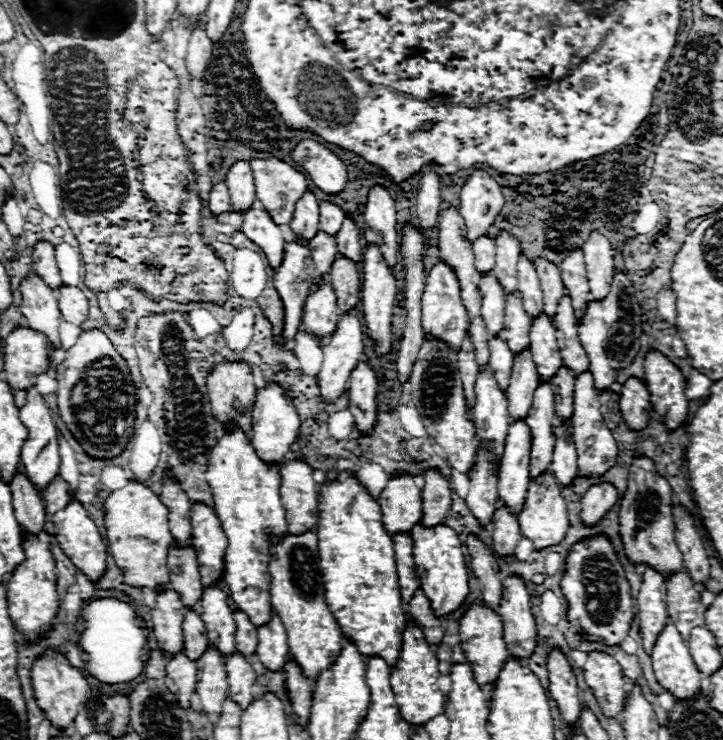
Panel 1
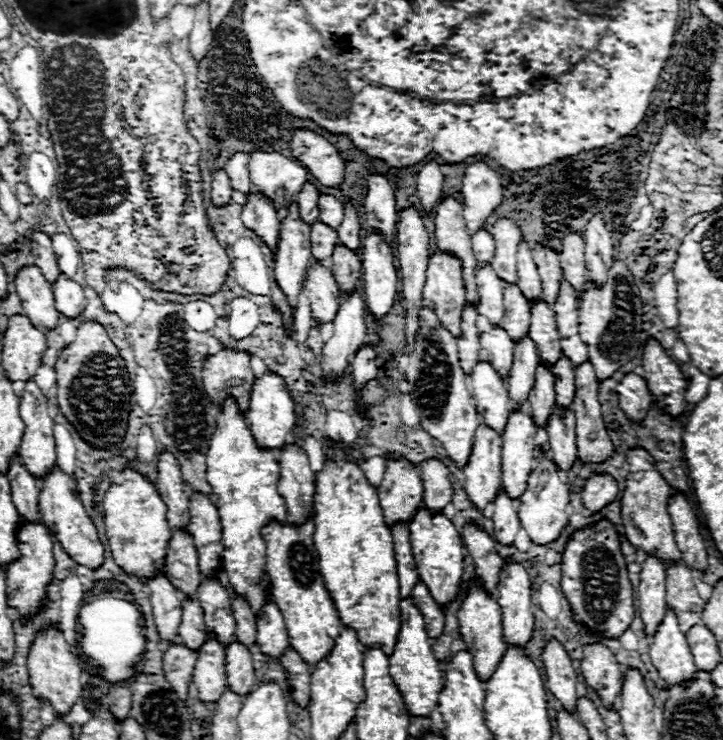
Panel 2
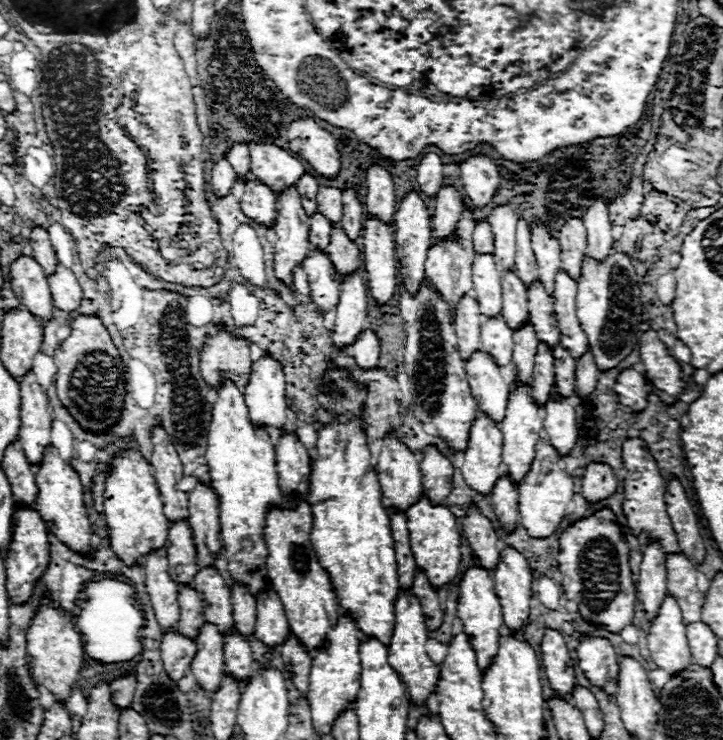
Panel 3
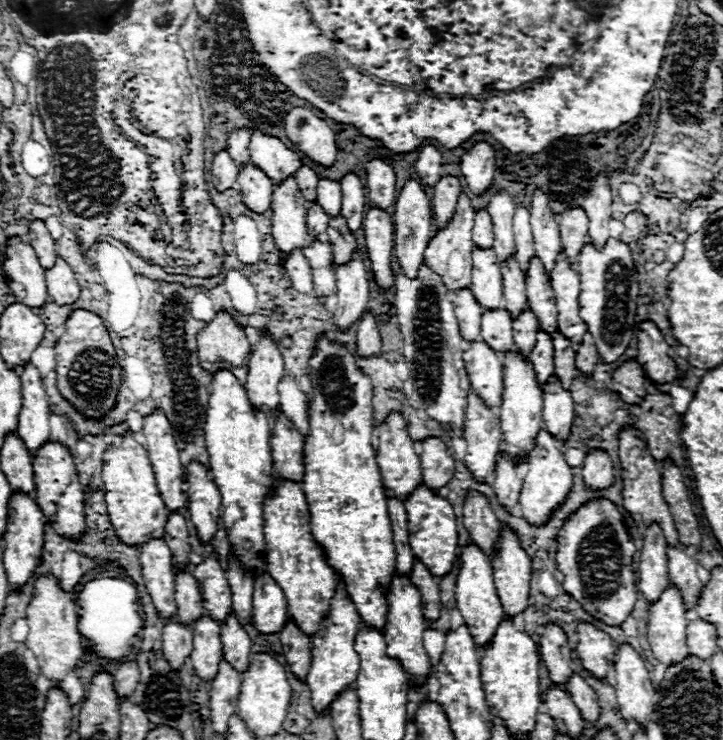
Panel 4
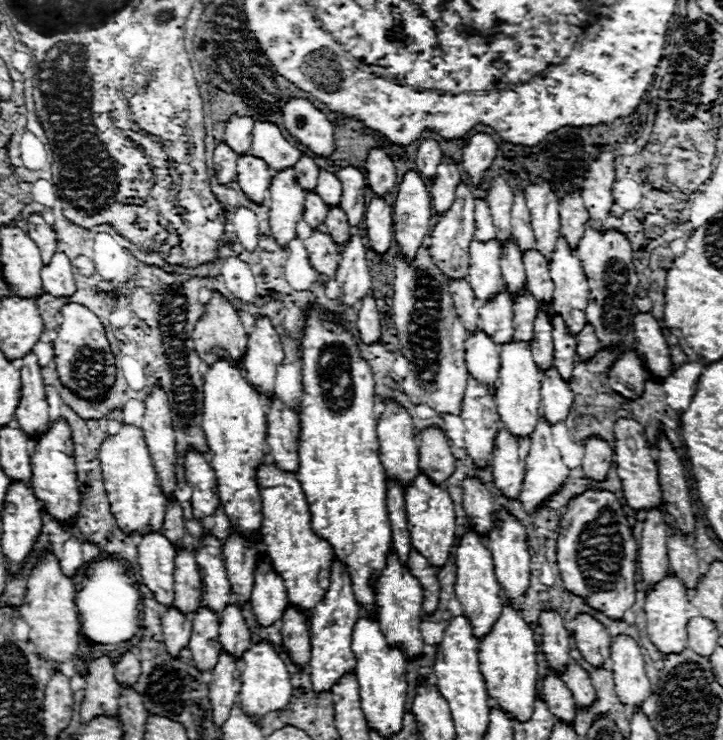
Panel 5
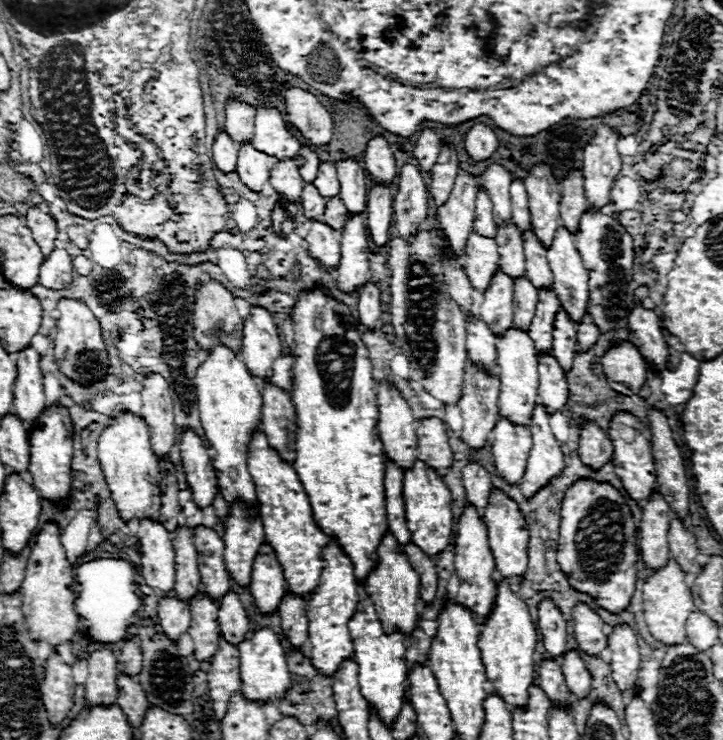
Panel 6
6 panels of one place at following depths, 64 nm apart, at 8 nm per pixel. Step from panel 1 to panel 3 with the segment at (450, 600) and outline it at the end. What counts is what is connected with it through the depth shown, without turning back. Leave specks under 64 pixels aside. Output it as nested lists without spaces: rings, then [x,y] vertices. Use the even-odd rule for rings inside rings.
[[[422,496],[410,510],[408,516],[408,532],[410,532],[410,546],[420,570],[426,572],[426,578],[436,590],[442,590],[452,584],[452,580],[460,574],[460,532],[454,514],[446,506],[432,506],[426,496]]]

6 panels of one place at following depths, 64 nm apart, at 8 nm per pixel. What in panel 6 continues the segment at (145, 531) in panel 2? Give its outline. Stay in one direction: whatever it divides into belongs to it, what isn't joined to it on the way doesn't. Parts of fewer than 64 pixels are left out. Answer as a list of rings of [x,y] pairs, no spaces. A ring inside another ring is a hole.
[[[122,412],[114,418],[112,426],[100,434],[98,440],[98,460],[112,494],[112,502],[124,522],[136,518],[156,518],[160,520],[160,470],[150,448],[150,436],[144,420],[134,414]]]

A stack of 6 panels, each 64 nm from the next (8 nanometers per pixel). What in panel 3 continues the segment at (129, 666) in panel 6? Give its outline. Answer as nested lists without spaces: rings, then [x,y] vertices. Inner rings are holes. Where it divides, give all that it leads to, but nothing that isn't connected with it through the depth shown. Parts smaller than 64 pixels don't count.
[[[126,674],[116,678],[110,684],[112,690],[112,704],[118,710],[126,710],[132,704],[132,696],[134,696],[134,688],[136,688],[136,674]]]

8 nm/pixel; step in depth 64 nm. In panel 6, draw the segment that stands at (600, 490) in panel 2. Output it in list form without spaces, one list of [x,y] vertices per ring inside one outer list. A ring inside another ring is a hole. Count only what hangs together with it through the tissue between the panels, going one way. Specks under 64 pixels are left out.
[[[586,424],[582,428],[580,442],[578,442],[580,460],[590,468],[600,470],[606,462],[612,460],[612,454],[614,454],[614,448],[610,438],[596,424]]]

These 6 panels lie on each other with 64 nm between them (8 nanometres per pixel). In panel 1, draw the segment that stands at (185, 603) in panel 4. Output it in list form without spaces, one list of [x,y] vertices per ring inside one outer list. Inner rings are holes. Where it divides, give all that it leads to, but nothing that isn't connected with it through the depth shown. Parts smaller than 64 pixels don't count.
[[[188,610],[184,616],[184,654],[196,662],[204,650],[208,650],[206,626],[196,610]]]

